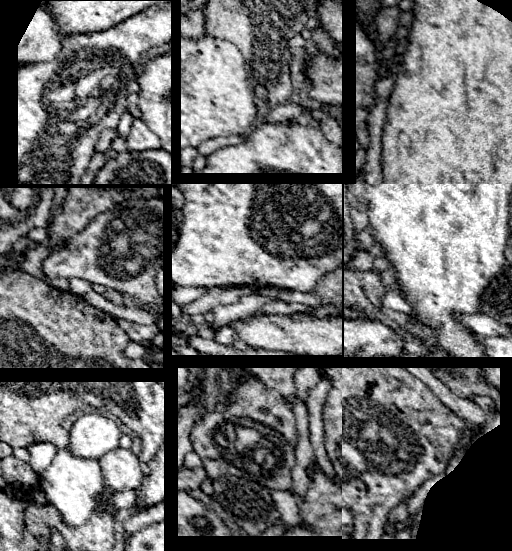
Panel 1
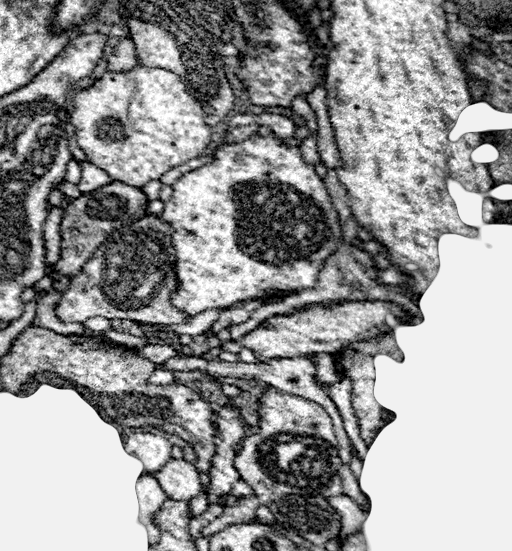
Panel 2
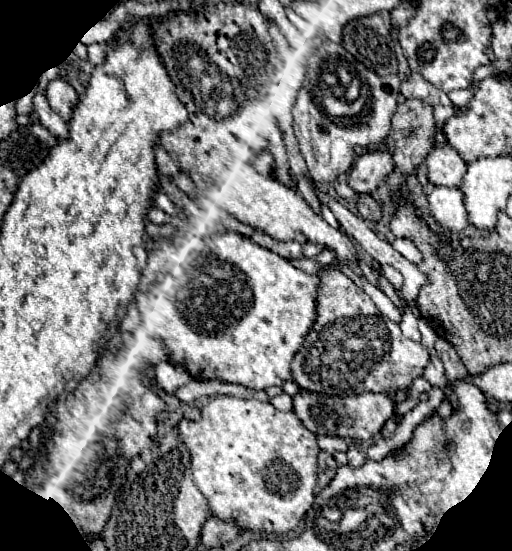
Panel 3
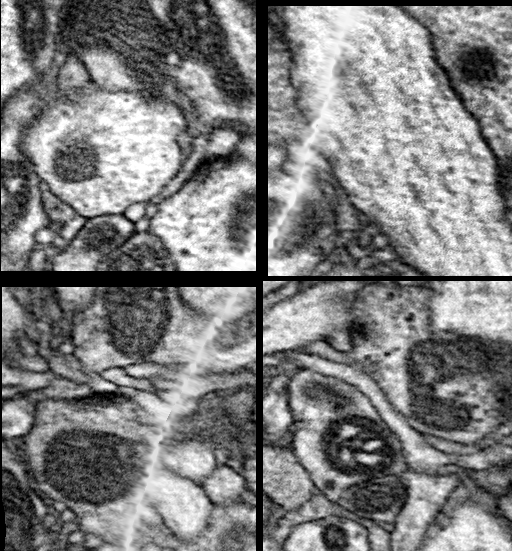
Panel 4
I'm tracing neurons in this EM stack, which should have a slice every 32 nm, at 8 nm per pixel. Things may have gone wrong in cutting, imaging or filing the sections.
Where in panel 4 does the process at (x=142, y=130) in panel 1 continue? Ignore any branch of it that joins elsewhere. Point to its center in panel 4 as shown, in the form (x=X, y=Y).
(x=73, y=227)

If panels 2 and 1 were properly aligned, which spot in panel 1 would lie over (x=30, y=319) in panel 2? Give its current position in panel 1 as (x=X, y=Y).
(x=19, y=263)

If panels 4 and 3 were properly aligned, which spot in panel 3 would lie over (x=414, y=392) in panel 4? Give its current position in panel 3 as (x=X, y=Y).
(x=256, y=94)

